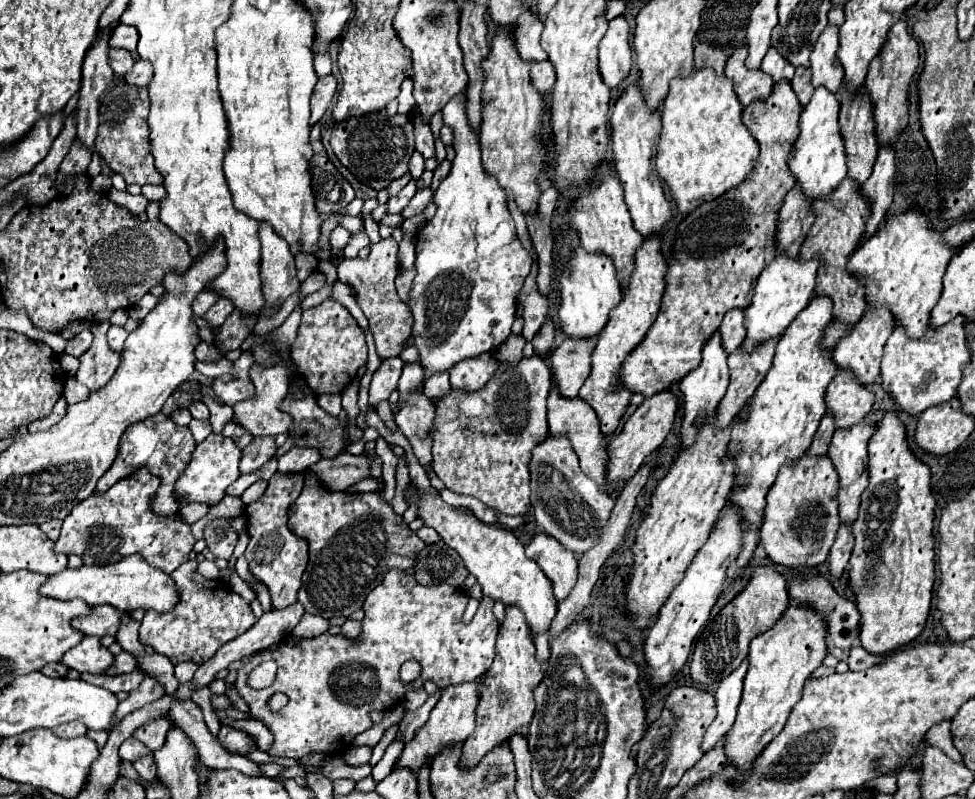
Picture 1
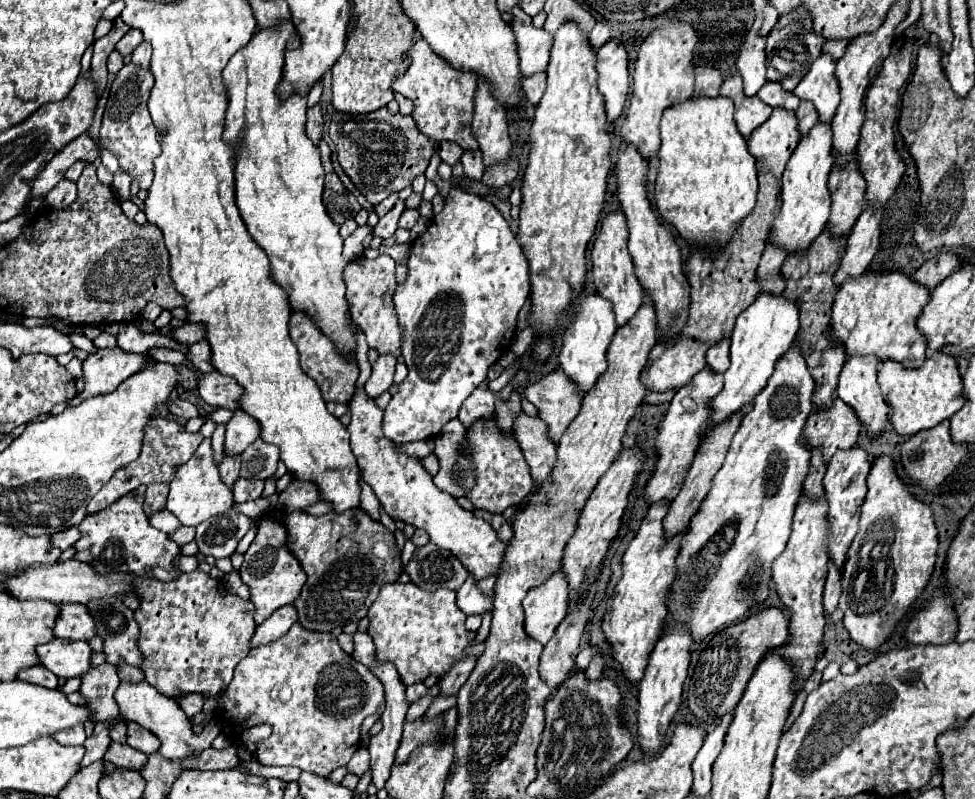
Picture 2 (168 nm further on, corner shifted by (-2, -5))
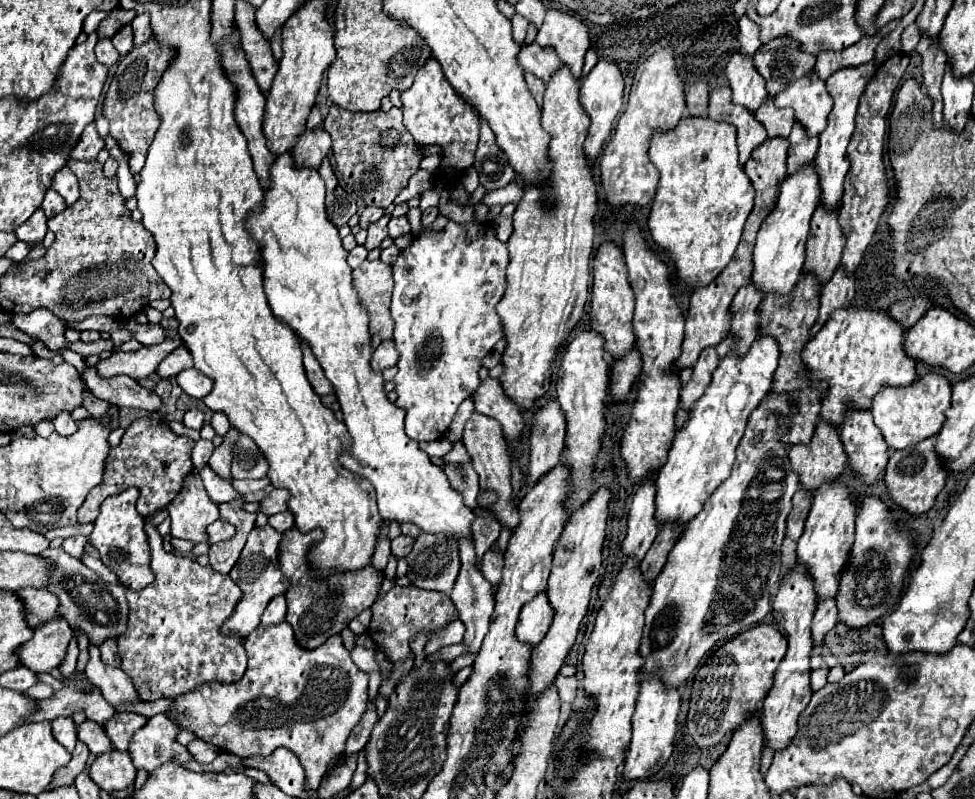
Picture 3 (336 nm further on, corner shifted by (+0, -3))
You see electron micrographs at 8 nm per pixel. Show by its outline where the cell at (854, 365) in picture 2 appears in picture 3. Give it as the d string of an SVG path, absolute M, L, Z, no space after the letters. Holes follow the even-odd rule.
M851 410L839 430L847 466L859 474L865 486L873 486L883 474L889 454L885 442L881 442L881 432L873 426L869 410Z

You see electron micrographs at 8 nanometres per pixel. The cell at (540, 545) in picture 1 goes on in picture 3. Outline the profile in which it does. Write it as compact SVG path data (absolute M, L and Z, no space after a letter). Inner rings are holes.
M541 592L521 610L519 622L515 628L517 640L523 644L535 646L537 642L541 642L541 638L545 638L545 634L551 626L551 618L553 618L553 612L551 612L549 600L547 600L545 592Z

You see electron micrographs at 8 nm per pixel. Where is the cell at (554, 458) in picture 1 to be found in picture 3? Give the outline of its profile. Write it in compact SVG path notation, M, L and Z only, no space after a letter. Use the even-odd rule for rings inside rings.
M495 378L481 380L475 392L471 392L471 398L475 404L475 412L495 418L503 426L503 434L509 442L521 438L527 426L525 416L521 410L517 410L517 406L513 406L513 402L509 402L509 398L505 398L499 380Z

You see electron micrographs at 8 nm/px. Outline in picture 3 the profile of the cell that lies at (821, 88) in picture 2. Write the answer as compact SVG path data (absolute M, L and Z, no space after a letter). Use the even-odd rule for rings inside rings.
M817 74L803 76L787 90L779 92L773 100L777 108L793 108L795 122L799 122L807 136L817 136L827 126L827 116L833 106L829 102L829 92L825 90L825 82L817 78Z

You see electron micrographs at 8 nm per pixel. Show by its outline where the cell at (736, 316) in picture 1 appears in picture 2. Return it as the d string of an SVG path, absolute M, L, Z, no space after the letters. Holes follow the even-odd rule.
M723 338L713 348L709 348L709 352L707 352L707 366L711 370L715 370L715 372L725 372L729 368L729 364L731 364L729 348L731 348L731 340L729 338L727 340Z

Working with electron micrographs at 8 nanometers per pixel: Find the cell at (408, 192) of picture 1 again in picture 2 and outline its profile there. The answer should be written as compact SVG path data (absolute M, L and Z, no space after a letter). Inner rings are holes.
M397 200L397 204L377 222L373 234L375 234L375 236L381 236L381 238L393 236L395 230L397 230L397 220L399 220L399 216L401 216L403 210L405 210L405 202L403 202L403 200Z

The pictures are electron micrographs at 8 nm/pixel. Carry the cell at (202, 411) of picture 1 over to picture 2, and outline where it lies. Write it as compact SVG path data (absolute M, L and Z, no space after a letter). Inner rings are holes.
M181 398L173 400L173 402L169 404L169 410L171 410L173 414L177 414L177 416L185 418L185 420L201 416L201 412L199 412L199 408L197 408L195 404L191 404L191 402L187 402L187 400L181 400Z

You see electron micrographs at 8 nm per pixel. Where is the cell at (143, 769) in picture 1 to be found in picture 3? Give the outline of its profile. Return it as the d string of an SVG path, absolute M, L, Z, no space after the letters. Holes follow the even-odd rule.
M85 720L83 724L77 724L77 738L89 748L91 754L103 754L107 750L111 750L111 744L109 744L109 738L107 734L103 732L103 728L93 722L93 720Z

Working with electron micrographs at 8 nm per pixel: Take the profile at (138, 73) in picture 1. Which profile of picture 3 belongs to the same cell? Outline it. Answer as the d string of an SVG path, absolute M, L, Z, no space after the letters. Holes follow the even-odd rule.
M147 12L137 14L137 16L135 16L135 20L131 22L131 26L133 26L133 34L135 34L135 46L145 44L145 42L153 36L151 22L149 22L149 14L147 14Z

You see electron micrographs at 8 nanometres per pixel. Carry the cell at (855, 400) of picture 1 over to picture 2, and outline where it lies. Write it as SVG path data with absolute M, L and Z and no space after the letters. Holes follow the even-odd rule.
M833 396L831 408L815 410L807 418L807 444L811 448L821 448L825 462L841 450L851 448L861 432L863 424L859 418L855 418L853 408L843 404L839 396Z

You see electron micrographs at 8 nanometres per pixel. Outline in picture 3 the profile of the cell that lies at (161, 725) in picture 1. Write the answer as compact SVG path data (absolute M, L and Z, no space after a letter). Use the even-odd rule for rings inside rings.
M123 712L123 714L115 714L113 718L109 718L103 724L103 730L109 736L113 748L127 750L131 734L135 734L135 730L139 730L145 722L147 722L147 718L141 716L141 714L127 714L127 712Z

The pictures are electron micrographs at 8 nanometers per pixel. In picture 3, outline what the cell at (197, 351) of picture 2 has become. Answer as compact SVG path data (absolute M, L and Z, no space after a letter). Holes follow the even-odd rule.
M179 346L177 350L173 350L173 354L163 358L163 362L157 366L155 372L161 380L167 380L185 368L193 368L193 360L189 358L189 352L185 352L183 346Z

